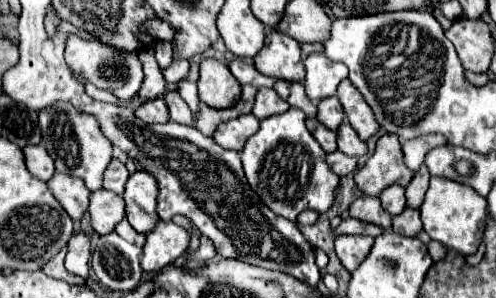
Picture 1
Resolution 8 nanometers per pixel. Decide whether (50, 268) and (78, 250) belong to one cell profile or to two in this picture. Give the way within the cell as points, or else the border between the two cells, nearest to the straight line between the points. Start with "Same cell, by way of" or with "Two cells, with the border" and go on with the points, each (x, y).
Two cells, with the border (68, 246), (68, 251), (64, 260), (65, 267), (72, 274), (86, 278)

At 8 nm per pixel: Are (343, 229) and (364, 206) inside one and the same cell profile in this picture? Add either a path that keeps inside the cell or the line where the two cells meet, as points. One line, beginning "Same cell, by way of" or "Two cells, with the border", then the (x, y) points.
Two cells, with the border (347, 215), (354, 217), (355, 219), (360, 219), (361, 221), (366, 221), (367, 223), (373, 225), (378, 225), (379, 227), (382, 227), (385, 231)

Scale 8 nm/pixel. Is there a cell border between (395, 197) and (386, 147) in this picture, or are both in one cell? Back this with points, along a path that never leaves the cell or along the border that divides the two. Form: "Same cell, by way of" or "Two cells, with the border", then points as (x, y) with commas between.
Two cells, with the border (378, 196), (379, 193), (383, 192), (383, 189), (386, 189), (387, 187), (390, 187), (394, 184), (400, 185), (401, 187), (405, 188)

